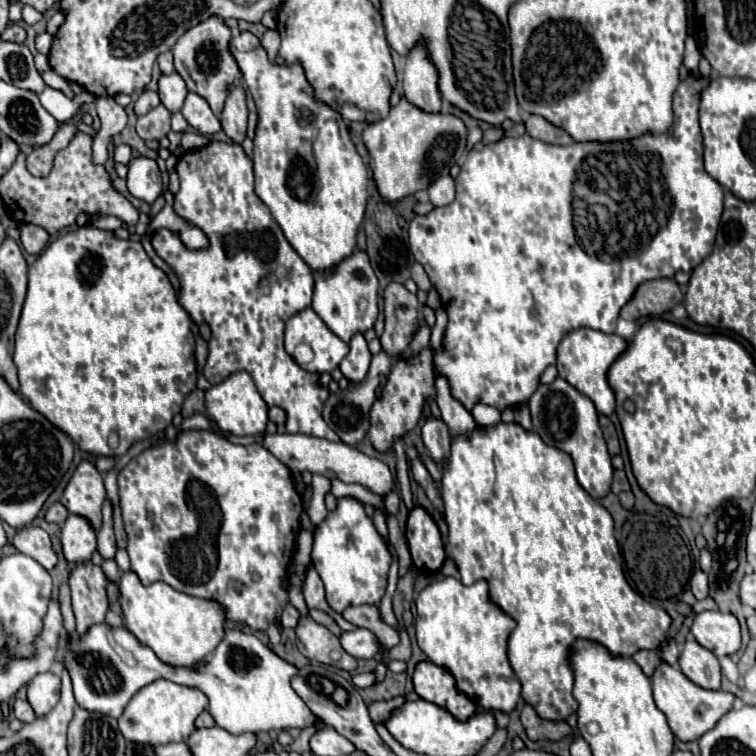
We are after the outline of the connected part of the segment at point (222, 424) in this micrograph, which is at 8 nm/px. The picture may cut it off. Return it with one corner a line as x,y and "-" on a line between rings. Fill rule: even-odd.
237,371
205,391
205,415
221,431
231,435
257,435
265,431
267,425
267,405
247,371

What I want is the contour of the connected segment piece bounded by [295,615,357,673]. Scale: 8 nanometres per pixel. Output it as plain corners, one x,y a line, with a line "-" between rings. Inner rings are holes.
309,615
299,617
299,623
295,627
297,633
297,649
311,661
325,663
337,669
355,671
357,659
351,657
339,643
339,639
323,625
315,623

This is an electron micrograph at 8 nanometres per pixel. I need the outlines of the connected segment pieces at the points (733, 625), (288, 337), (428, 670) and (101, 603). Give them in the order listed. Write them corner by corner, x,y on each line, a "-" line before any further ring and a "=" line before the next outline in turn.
701,611
693,619
691,633
699,645
709,649
717,657
733,655
741,647
739,621
731,613
=
303,309
287,321
285,327
285,349
293,355
297,345
309,345
313,351
313,359
305,365
311,373
329,373
339,367
341,359
349,353
349,345
339,339
311,309
=
431,661
417,663
413,685
415,693
421,699
437,703
439,707
451,711
453,717
459,721
469,719
477,709
477,703
457,689
455,677
445,667
439,667
=
85,561
73,569
69,587
77,619
77,635
85,635
89,627
105,621
105,613
109,609
109,597
105,591
107,577
103,575
99,565

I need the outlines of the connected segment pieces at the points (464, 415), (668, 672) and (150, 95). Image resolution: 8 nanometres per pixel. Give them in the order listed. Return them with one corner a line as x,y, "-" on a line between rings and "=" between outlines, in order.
433,373
435,381
435,393
437,393
437,405
441,409
441,417
447,423
449,431
455,433
469,433
475,429
475,421
471,413
451,395
449,381
441,373
=
659,663
655,673
651,675
651,683
653,683
653,697
657,707
665,713
667,723
671,727
671,731
681,739
681,741
691,741
691,739
699,739
703,733
707,733
709,729
713,729
717,725
717,721
733,709
735,703
735,695
727,693
727,691
711,691
711,689
703,689
699,685
695,685
693,681
689,681
679,667
673,667
669,663
=
145,91
139,99
137,99
137,103
135,103
135,113
137,115
145,115
145,113
149,113
153,107
157,107
161,101
159,101
159,95
155,93
155,91

